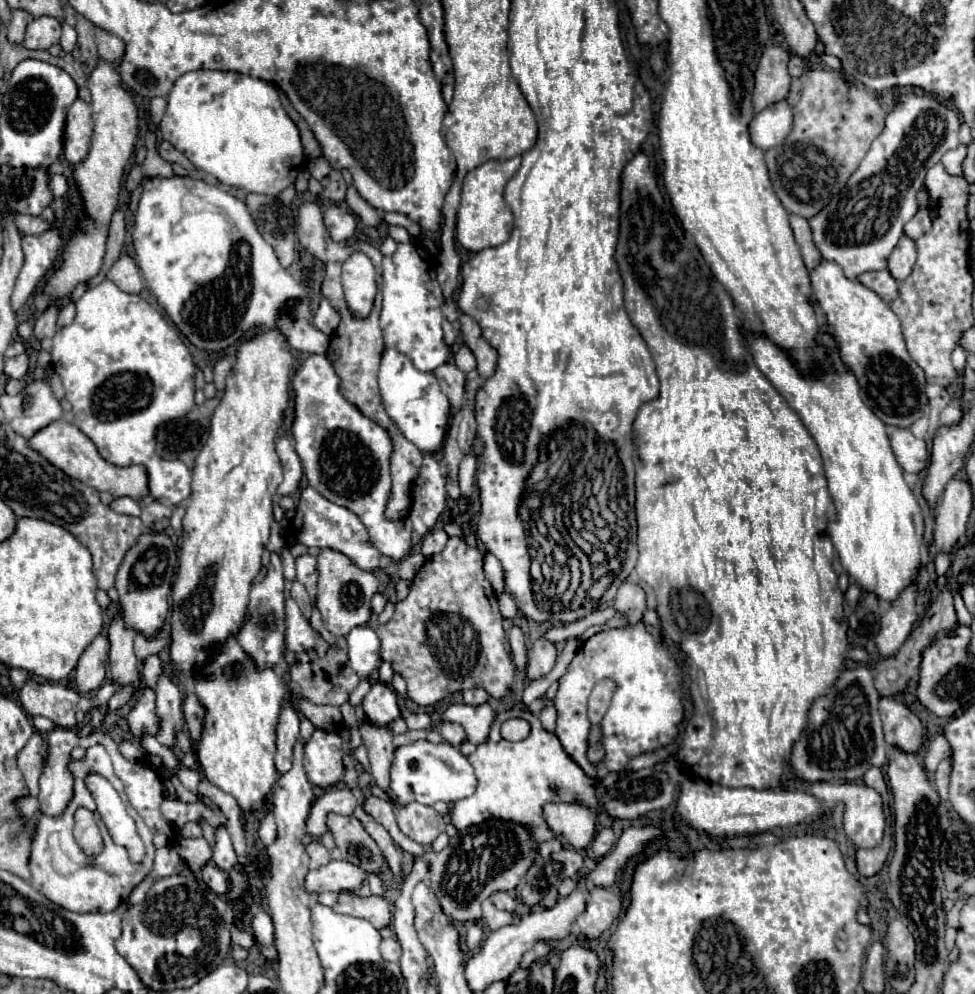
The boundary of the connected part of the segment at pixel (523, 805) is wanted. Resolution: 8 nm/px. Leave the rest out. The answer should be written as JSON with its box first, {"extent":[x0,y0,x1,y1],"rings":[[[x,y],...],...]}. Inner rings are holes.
{"extent":[452,708,596,842],"rings":[[[526,708],[508,710],[496,716],[488,742],[480,744],[474,754],[468,756],[472,768],[476,770],[478,788],[470,798],[464,798],[454,804],[452,808],[452,824],[462,830],[472,824],[480,824],[486,818],[502,818],[520,822],[524,826],[530,826],[532,838],[536,842],[552,840],[556,834],[544,826],[542,806],[544,802],[572,802],[572,798],[580,798],[584,806],[592,806],[596,810],[596,780],[588,778],[580,766],[562,750],[560,740],[546,732],[540,726],[540,720]],[[510,718],[524,718],[530,722],[530,734],[528,738],[520,742],[508,742],[500,736],[500,724]]]}

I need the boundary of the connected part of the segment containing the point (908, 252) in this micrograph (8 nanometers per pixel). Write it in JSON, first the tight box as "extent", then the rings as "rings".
{"extent":[888,236,916,280],"rings":[[[902,236],[898,246],[892,250],[888,258],[888,270],[896,280],[904,280],[910,276],[914,262],[916,262],[914,240],[910,240],[908,236]]]}

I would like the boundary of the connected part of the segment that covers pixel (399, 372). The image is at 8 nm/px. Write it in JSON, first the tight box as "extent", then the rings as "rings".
{"extent":[378,350,450,452],"rings":[[[384,350],[380,372],[378,372],[378,384],[382,400],[386,402],[386,412],[394,420],[394,424],[402,430],[402,434],[414,442],[422,452],[434,452],[442,446],[446,426],[448,426],[448,414],[450,404],[448,398],[442,394],[436,376],[432,372],[420,372],[412,366],[412,362],[400,354],[398,350]]]}

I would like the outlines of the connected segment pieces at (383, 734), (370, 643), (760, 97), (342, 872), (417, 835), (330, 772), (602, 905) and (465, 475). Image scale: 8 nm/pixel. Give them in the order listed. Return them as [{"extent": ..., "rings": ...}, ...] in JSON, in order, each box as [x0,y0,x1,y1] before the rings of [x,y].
[{"extent":[360,720,392,788],"rings":[[[364,720],[360,726],[360,734],[364,740],[364,746],[368,748],[370,758],[370,772],[380,788],[388,788],[390,782],[390,764],[392,764],[392,730],[388,726],[372,726],[372,722]]]},{"extent":[348,626,382,678],"rings":[[[356,626],[348,636],[348,656],[350,666],[356,670],[360,678],[366,678],[372,670],[376,670],[382,662],[380,658],[380,642],[376,632],[370,626]]]},{"extent":[752,46,790,112],"rings":[[[770,46],[764,50],[758,68],[754,72],[756,78],[756,86],[752,94],[754,112],[760,112],[768,104],[784,100],[788,96],[788,88],[790,88],[790,74],[786,70],[788,54],[790,52],[780,46]]]},{"extent":[304,860,364,894],"rings":[[[332,860],[330,864],[318,870],[310,870],[304,876],[304,890],[308,890],[308,894],[358,890],[364,876],[364,870],[360,870],[358,866],[352,866],[350,862],[342,860]]]},{"extent":[394,802,446,846],"rings":[[[410,802],[408,806],[394,806],[394,814],[398,828],[422,846],[428,846],[438,834],[446,830],[444,818],[432,806]]]},{"extent":[304,730,344,788],"rings":[[[314,730],[312,738],[304,746],[304,770],[308,780],[320,788],[338,784],[344,776],[344,754],[344,740],[336,732]]]},{"extent":[578,888,622,938],"rings":[[[594,888],[590,892],[586,910],[578,916],[578,926],[584,936],[598,938],[618,918],[620,910],[622,900],[614,892],[606,888]]]},{"extent":[458,454,476,498],"rings":[[[468,454],[460,462],[460,476],[458,476],[462,498],[468,498],[472,494],[472,490],[474,490],[474,478],[476,478],[476,458],[472,454]]]}]

